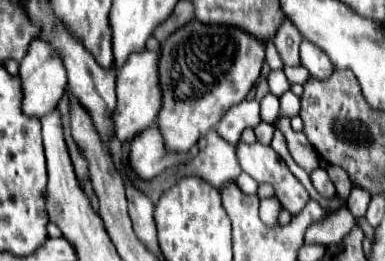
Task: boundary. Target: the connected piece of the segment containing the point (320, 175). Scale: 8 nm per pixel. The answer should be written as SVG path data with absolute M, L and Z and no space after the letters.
M322 168L314 170L314 172L310 174L310 180L312 180L312 186L316 188L316 192L318 192L318 194L322 194L322 196L328 196L328 198L332 198L332 196L336 194L336 190L334 190L334 184L330 182L330 178L328 178L326 170L322 170Z

